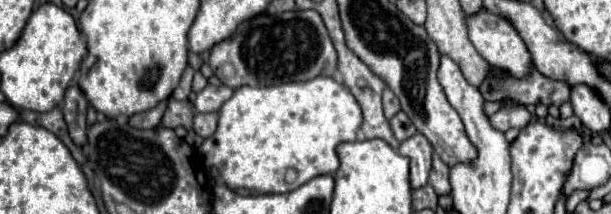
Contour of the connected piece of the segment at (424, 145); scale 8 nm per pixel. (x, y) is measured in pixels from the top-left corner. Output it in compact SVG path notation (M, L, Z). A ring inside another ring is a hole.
M415 133L413 137L401 143L399 153L411 159L411 187L419 189L427 185L431 171L431 157L433 157L433 147L429 139L421 133Z

